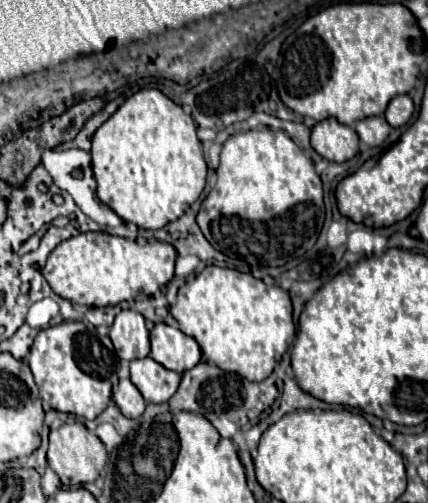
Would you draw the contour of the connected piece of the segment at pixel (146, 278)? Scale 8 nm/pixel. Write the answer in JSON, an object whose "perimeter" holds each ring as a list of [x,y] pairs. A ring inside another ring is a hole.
{"perimeter":[[[80,233],[62,241],[42,267],[52,291],[72,303],[106,307],[134,299],[136,295],[154,295],[174,277],[176,249],[155,238],[129,239],[108,233]]]}

